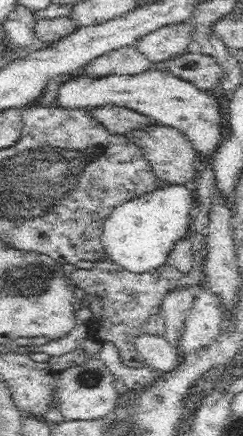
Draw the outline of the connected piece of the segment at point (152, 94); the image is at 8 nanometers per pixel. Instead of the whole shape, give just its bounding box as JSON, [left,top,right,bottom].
[56,66,223,156]

